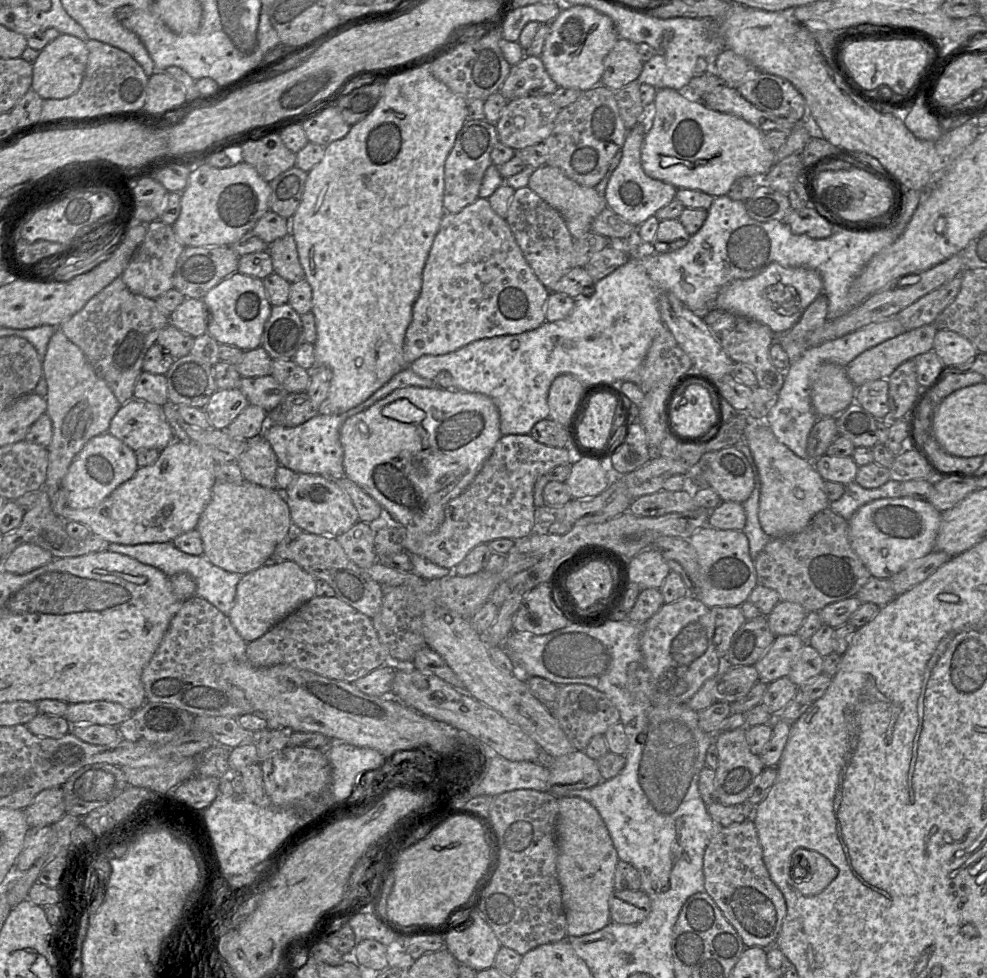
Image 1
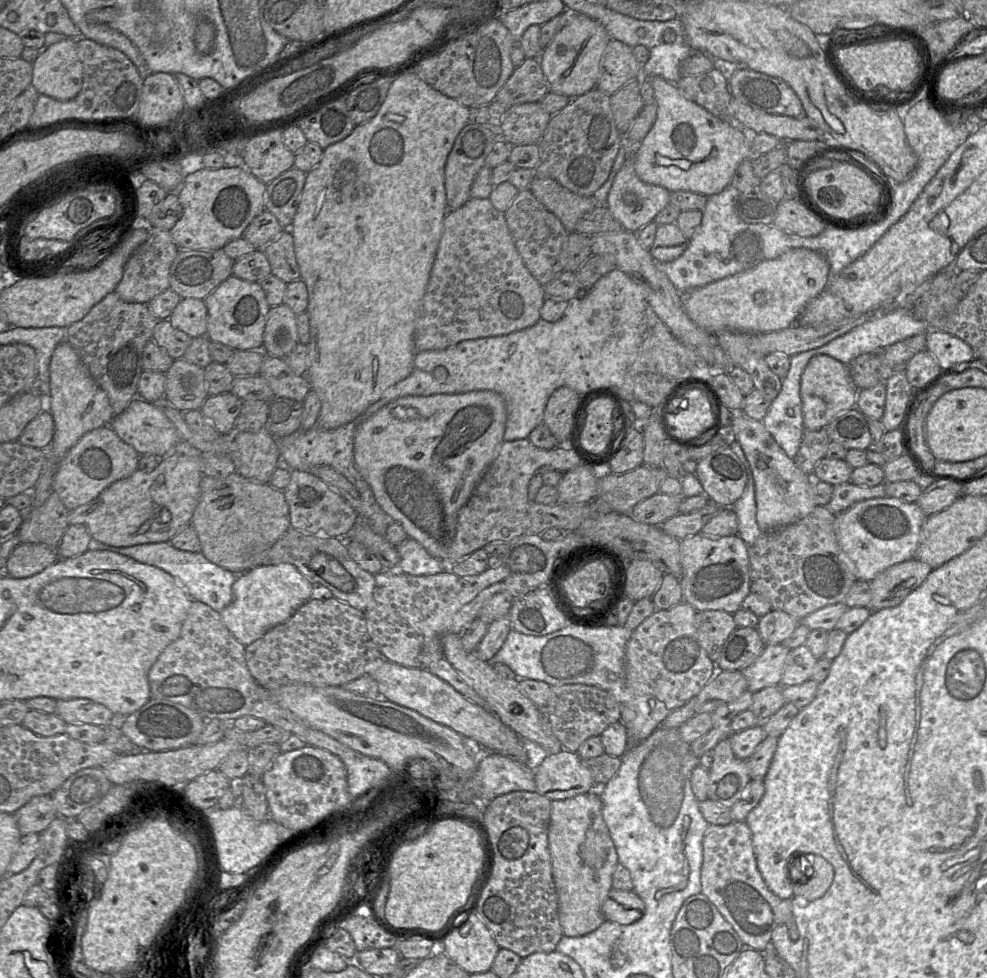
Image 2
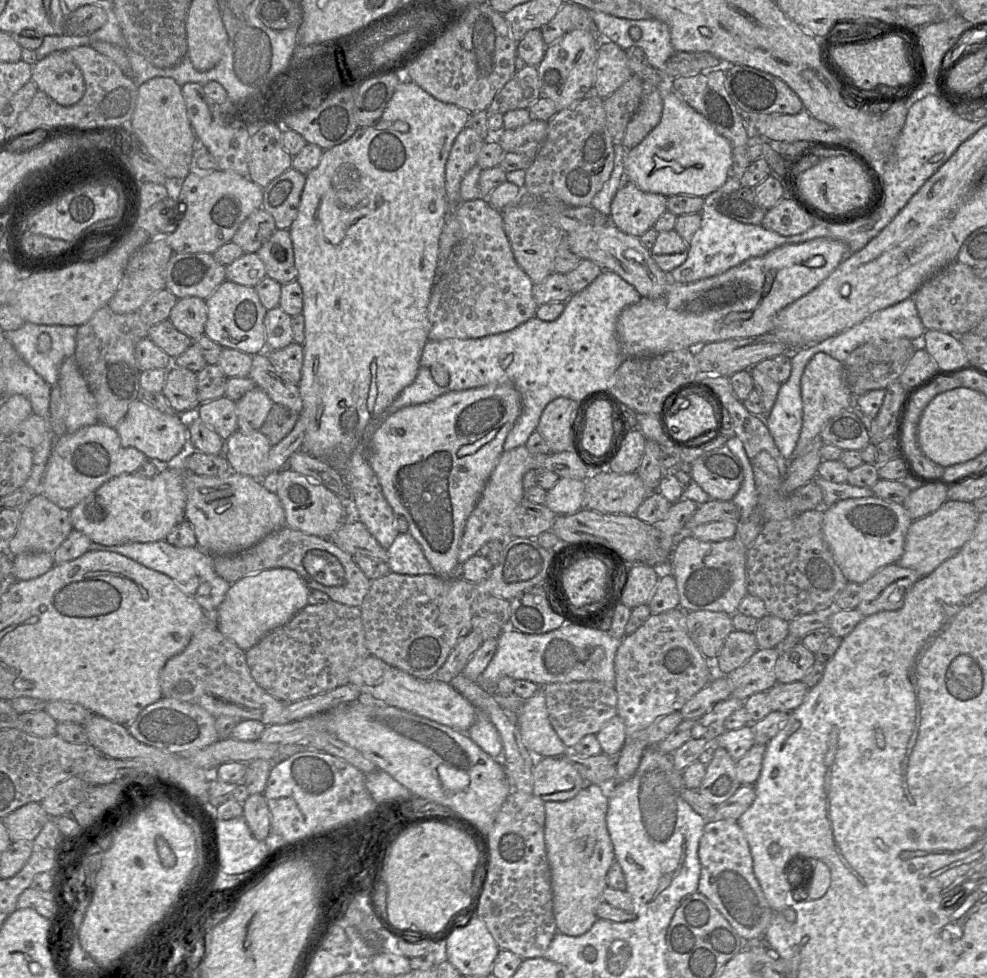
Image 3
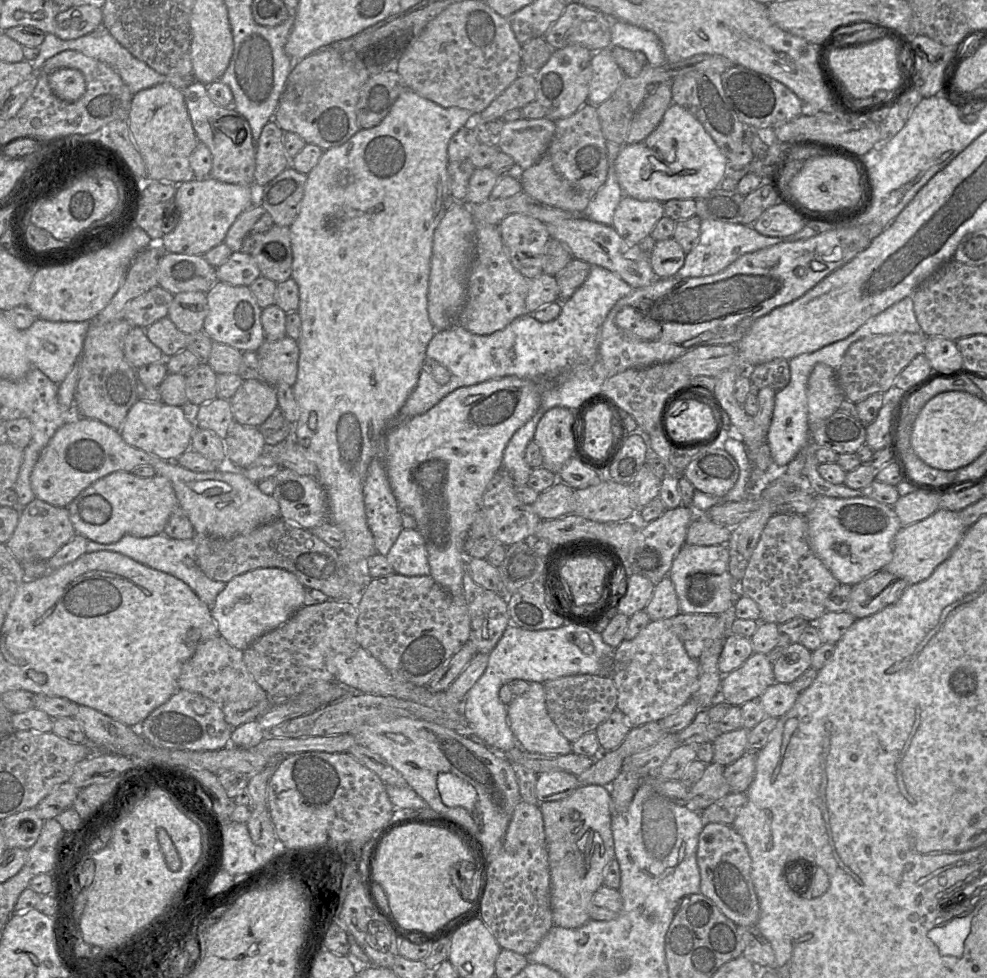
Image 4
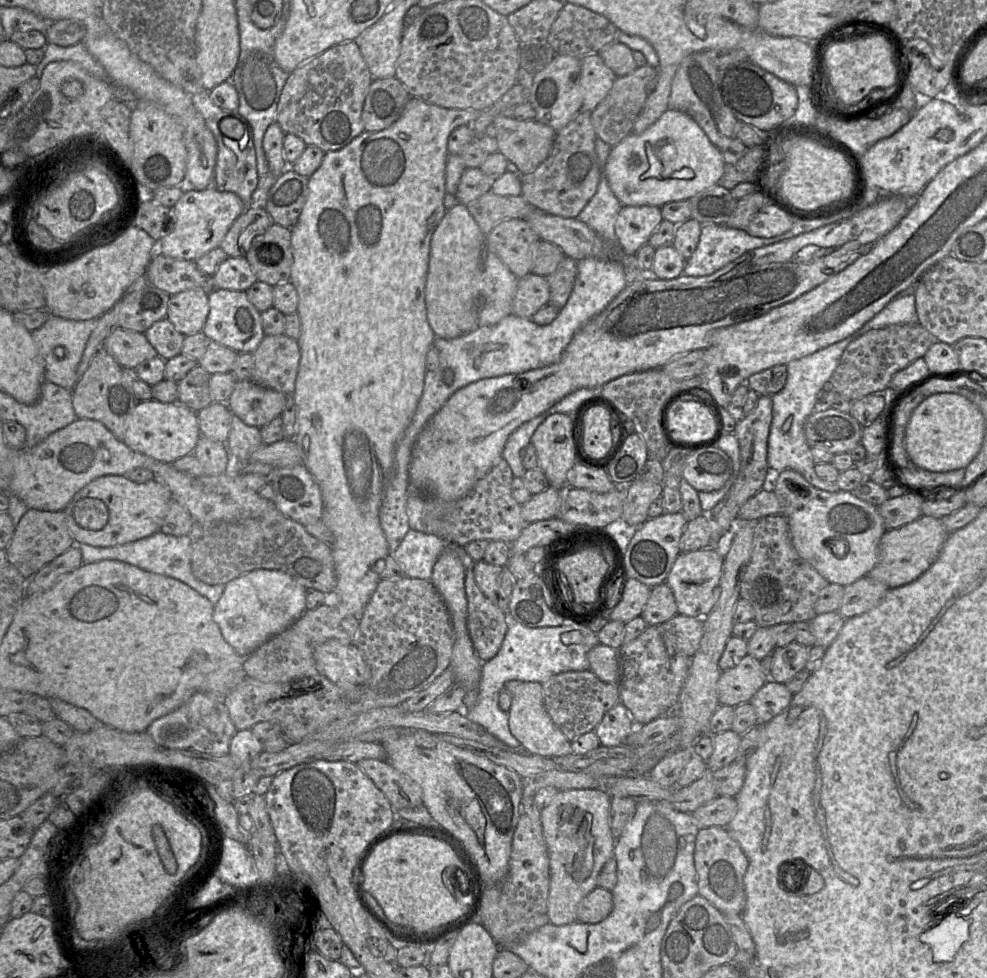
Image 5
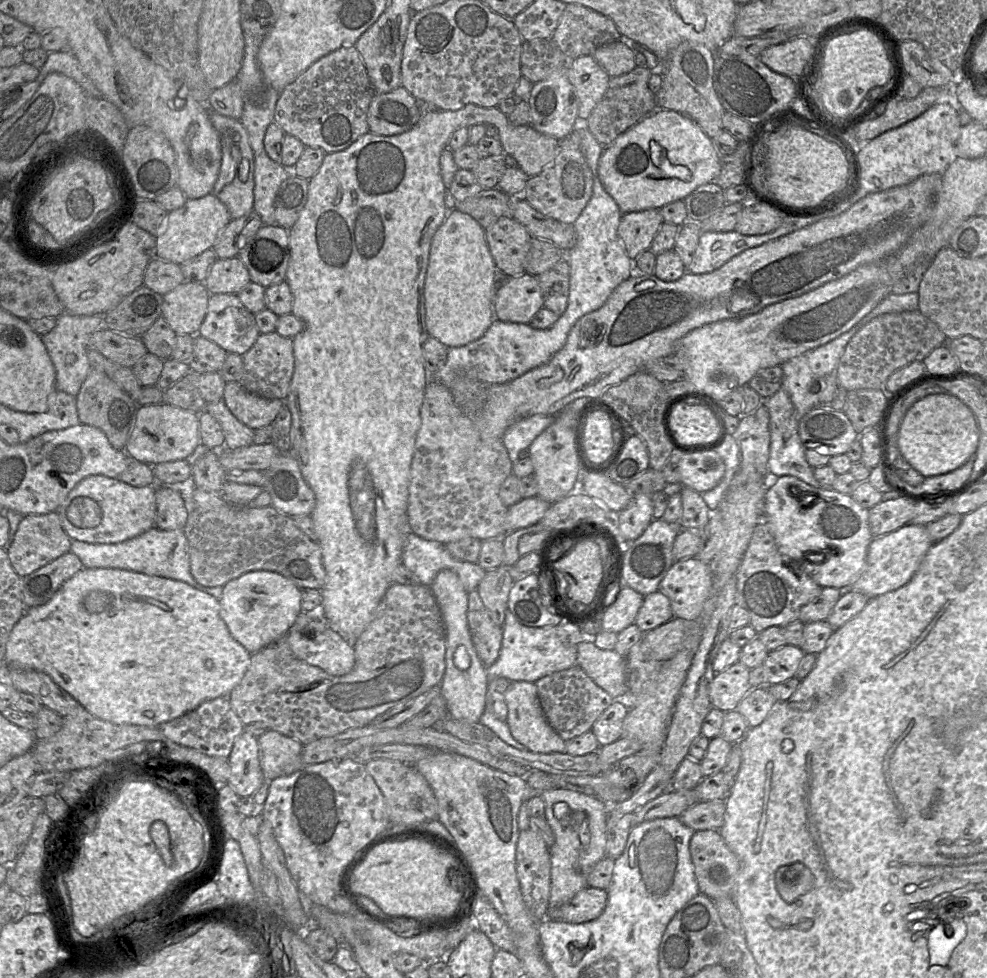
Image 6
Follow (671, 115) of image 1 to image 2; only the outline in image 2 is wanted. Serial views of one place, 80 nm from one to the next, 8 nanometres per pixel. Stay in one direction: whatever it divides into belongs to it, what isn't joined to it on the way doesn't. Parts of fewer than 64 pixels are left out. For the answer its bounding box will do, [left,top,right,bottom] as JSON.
[633,76,751,197]

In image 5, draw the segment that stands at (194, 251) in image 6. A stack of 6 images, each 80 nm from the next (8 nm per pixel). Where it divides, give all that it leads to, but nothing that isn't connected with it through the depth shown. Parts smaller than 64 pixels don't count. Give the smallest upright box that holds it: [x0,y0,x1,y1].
[156,187,246,261]

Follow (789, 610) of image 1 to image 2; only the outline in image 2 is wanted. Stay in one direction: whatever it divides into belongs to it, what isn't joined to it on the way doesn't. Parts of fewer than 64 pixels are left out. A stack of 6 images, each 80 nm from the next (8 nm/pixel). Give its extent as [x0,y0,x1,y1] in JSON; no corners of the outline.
[756,610,799,645]

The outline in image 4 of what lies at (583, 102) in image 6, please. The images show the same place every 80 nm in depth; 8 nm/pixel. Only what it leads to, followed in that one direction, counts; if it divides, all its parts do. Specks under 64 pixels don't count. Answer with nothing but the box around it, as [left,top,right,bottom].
[587,48,626,106]

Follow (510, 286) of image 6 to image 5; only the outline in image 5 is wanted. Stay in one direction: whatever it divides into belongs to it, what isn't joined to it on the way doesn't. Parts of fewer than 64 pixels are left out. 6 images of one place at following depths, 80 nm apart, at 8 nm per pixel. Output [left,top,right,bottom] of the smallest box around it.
[512,273,550,318]

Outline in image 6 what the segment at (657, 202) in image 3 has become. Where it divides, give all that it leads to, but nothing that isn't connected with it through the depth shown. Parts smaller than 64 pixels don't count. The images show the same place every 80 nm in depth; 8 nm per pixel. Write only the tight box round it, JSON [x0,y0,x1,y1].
[617,209,662,260]

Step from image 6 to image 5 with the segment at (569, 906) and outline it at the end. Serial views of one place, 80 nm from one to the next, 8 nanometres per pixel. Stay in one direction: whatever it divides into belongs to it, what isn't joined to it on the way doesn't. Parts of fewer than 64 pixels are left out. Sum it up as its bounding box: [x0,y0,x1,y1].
[577,886,612,923]

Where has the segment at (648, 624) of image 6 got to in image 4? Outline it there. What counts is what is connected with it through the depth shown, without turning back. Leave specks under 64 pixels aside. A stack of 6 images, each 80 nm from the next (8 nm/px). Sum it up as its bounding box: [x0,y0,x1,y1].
[645,576,680,621]

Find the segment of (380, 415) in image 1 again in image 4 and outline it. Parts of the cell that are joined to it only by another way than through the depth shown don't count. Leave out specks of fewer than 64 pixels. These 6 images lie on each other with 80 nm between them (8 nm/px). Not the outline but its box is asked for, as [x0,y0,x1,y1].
[382,376,546,595]

